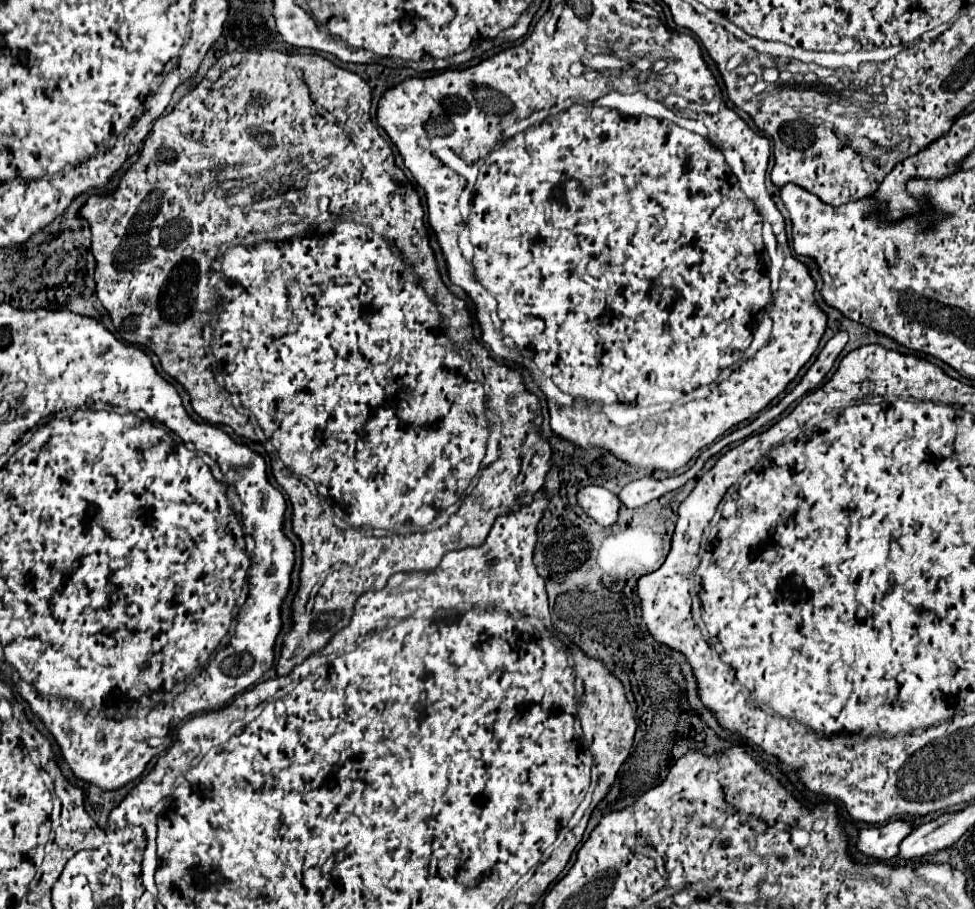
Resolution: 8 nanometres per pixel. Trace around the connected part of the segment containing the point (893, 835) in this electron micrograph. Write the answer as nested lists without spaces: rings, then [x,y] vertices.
[[[889,821],[881,827],[867,827],[857,833],[855,849],[873,861],[889,863],[897,853],[899,841],[903,841],[909,831],[911,825],[905,821]]]

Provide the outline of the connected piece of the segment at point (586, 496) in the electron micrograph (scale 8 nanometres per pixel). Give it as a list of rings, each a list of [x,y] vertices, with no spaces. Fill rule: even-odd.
[[[589,485],[589,487],[581,487],[575,497],[577,497],[577,505],[583,509],[583,513],[593,517],[595,523],[613,525],[617,521],[619,499],[611,491],[597,487],[597,485]]]

